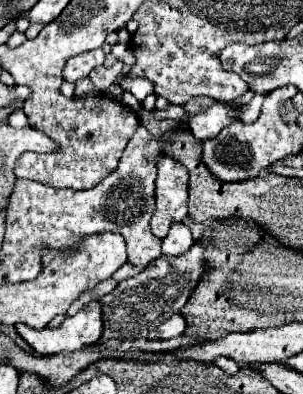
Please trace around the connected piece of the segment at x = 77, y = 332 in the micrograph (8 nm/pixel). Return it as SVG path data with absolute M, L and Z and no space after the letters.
M92 301L76 315L66 317L56 329L44 327L36 331L26 325L16 325L16 331L38 355L56 355L62 349L82 349L84 345L96 343L102 335L102 307L98 301Z

